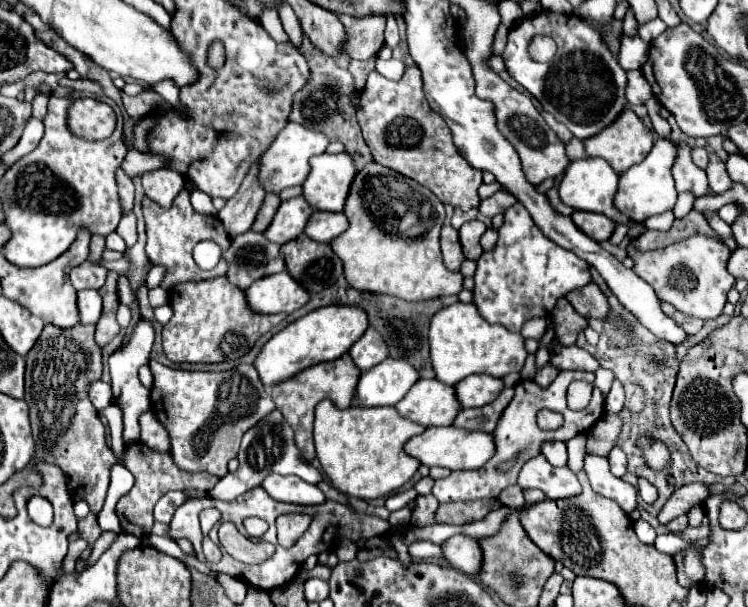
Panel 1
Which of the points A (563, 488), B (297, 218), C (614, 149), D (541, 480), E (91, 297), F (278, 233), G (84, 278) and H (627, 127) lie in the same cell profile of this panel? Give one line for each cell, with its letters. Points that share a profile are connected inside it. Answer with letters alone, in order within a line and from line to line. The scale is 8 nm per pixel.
A D
B F
C H
E
G

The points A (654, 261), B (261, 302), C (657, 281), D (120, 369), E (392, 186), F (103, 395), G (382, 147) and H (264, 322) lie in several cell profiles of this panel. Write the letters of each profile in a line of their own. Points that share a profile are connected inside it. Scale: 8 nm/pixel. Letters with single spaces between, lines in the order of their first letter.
A C
B
D
E
F
G
H

